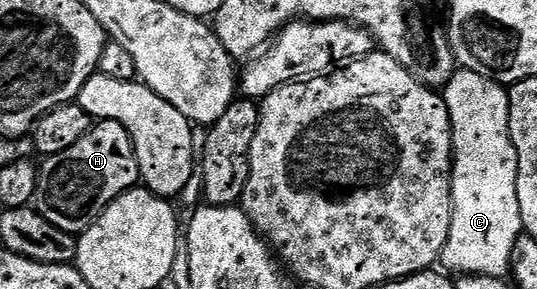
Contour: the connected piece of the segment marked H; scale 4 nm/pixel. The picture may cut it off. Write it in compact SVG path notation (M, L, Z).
M102 120L96 126L90 127L86 136L75 146L63 150L54 156L44 157L39 164L39 179L37 182L37 196L47 222L55 222L59 230L67 230L80 234L94 224L99 217L125 192L138 187L141 178L141 167L137 161L137 149L133 147L133 139L127 134L123 126L114 120Z

